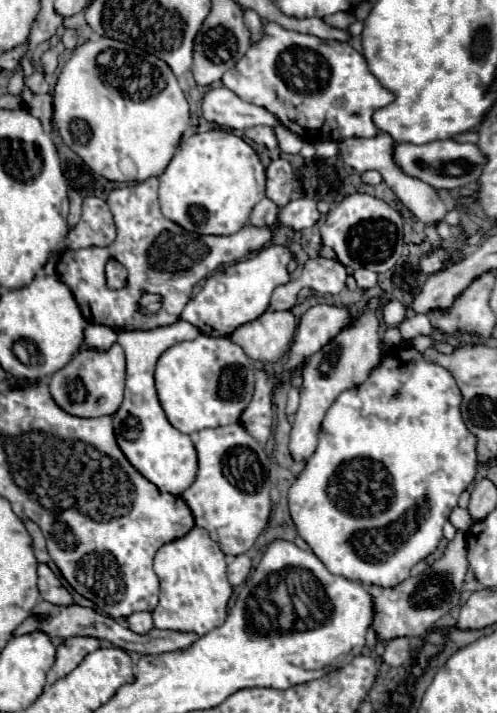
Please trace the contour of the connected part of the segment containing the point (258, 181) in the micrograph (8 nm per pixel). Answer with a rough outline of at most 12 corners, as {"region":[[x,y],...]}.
{"region":[[223,129],[191,135],[159,177],[161,213],[237,233],[265,167]]}

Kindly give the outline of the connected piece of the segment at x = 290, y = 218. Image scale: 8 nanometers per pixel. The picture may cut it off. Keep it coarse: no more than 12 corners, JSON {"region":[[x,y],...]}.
{"region":[[307,197],[289,201],[279,221],[293,229],[319,221],[317,201]]}

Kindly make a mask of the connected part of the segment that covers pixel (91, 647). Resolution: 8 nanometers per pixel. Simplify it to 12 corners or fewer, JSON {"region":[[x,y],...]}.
{"region":[[71,637],[57,647],[47,685],[71,673],[91,651],[95,637]]}

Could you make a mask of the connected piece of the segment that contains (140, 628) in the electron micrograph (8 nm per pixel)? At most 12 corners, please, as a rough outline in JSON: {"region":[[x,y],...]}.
{"region":[[147,611],[127,617],[133,633],[145,635],[153,629],[153,617]]}

